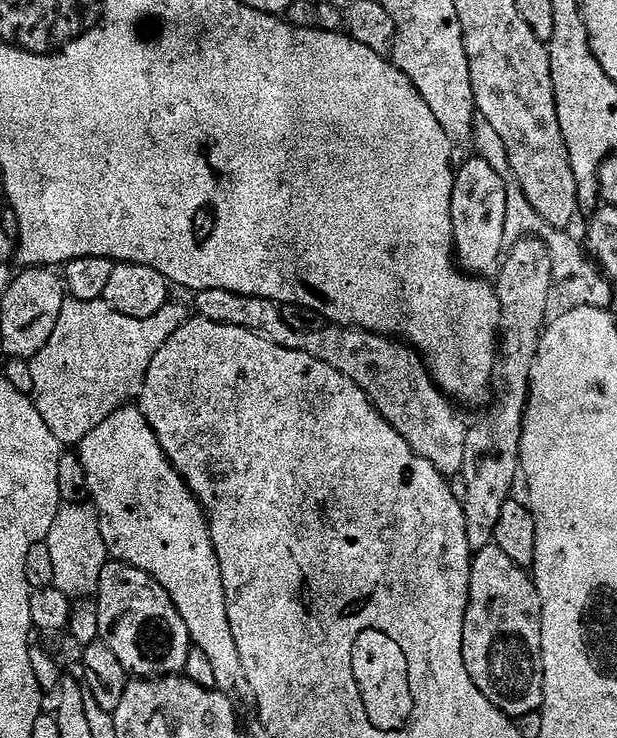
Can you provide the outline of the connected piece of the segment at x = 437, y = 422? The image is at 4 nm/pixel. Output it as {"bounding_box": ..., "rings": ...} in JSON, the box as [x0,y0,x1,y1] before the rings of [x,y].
{"bounding_box":[194,290,469,478],"rings":[[[202,290],[195,293],[194,299],[195,315],[199,319],[250,330],[264,340],[274,342],[274,346],[310,354],[326,362],[326,366],[334,366],[338,374],[346,374],[354,386],[363,390],[378,414],[406,438],[406,446],[410,446],[418,458],[426,458],[426,462],[446,478],[459,477],[463,473],[469,421],[460,417],[461,409],[433,382],[415,348],[390,336],[364,332],[361,328],[325,326],[318,334],[298,334],[298,330],[286,326],[280,316],[281,305],[276,301],[234,294],[230,290]]]}

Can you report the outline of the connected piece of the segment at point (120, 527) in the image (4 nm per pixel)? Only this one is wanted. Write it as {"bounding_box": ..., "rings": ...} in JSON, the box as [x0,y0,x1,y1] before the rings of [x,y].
{"bounding_box":[78,407,245,694],"rings":[[[139,407],[119,408],[102,422],[102,426],[86,434],[78,446],[78,455],[86,470],[91,503],[100,513],[102,542],[106,542],[109,557],[150,574],[160,583],[162,590],[170,594],[178,614],[182,614],[194,647],[210,658],[216,688],[225,694],[238,691],[245,683],[242,658],[238,658],[238,642],[234,642],[234,630],[230,630],[230,618],[226,614],[226,590],[222,586],[222,570],[208,529],[208,517],[195,494],[168,461],[150,422],[146,422]]]}

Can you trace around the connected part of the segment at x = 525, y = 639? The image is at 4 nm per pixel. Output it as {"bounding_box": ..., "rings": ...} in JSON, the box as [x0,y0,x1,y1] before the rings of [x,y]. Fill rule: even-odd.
{"bounding_box":[462,542,544,718],"rings":[[[495,542],[472,557],[462,658],[474,686],[506,715],[519,718],[544,707],[542,602],[536,581],[510,562]]]}

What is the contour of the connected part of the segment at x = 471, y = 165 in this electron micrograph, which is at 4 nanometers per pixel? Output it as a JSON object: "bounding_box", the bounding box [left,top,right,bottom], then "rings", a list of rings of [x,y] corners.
{"bounding_box":[452,158,506,274],"rings":[[[471,158],[459,165],[452,195],[452,243],[459,267],[468,274],[495,273],[506,252],[506,186],[490,162]]]}

